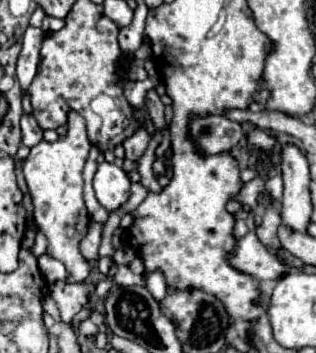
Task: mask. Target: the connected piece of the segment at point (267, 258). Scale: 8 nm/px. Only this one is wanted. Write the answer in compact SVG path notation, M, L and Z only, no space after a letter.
M248 222L248 234L238 240L236 250L228 256L228 260L236 270L254 276L260 284L265 302L269 302L277 281L290 272L290 266L280 262L264 248L264 244L260 244L254 232L254 222Z

